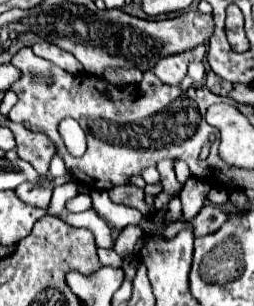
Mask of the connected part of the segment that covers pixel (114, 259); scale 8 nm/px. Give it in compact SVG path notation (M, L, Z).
M98 248L97 254L102 265L122 268L125 259L121 258L113 248Z

